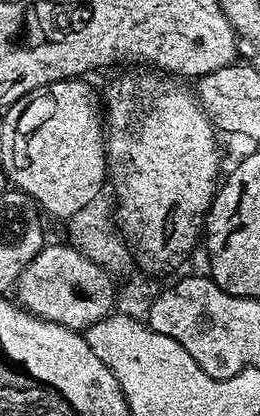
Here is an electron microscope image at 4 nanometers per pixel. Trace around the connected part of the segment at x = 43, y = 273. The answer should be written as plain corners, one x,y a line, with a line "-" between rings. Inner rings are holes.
49,242
44,245
18,278
16,299
26,312
32,312
40,320
50,320
64,328
84,330
114,311
115,285
109,281
112,280
110,273
89,260
81,249
65,244

